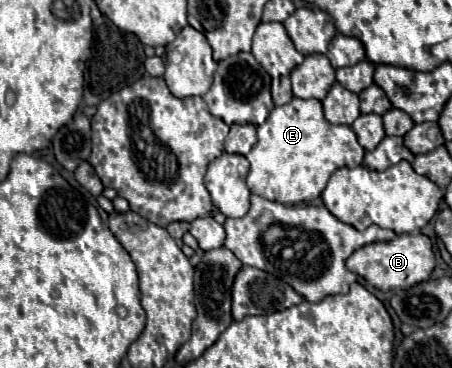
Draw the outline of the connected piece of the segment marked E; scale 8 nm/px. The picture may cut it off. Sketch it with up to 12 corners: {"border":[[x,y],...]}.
{"border":[[319,100],[273,108],[247,186],[281,204],[319,198],[365,156]]}

